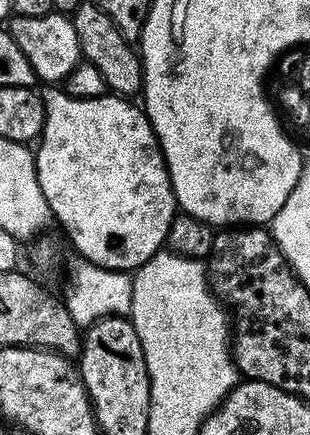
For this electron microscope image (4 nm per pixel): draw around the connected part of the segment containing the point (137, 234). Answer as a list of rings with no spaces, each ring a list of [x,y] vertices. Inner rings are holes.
[[[56,84],[45,85],[39,91],[39,96],[44,102],[45,122],[44,130],[38,137],[38,145],[35,147],[34,157],[36,171],[38,172],[38,184],[42,188],[42,196],[46,196],[46,204],[52,209],[53,219],[64,229],[66,237],[72,241],[72,246],[77,250],[79,257],[86,262],[101,266],[104,269],[135,272],[142,264],[146,264],[155,254],[161,253],[167,240],[167,232],[171,222],[178,213],[176,197],[172,191],[172,181],[168,175],[168,165],[164,162],[164,154],[160,151],[160,141],[156,138],[154,128],[150,124],[147,114],[135,101],[124,96],[105,96],[102,98],[75,98],[68,91]]]

